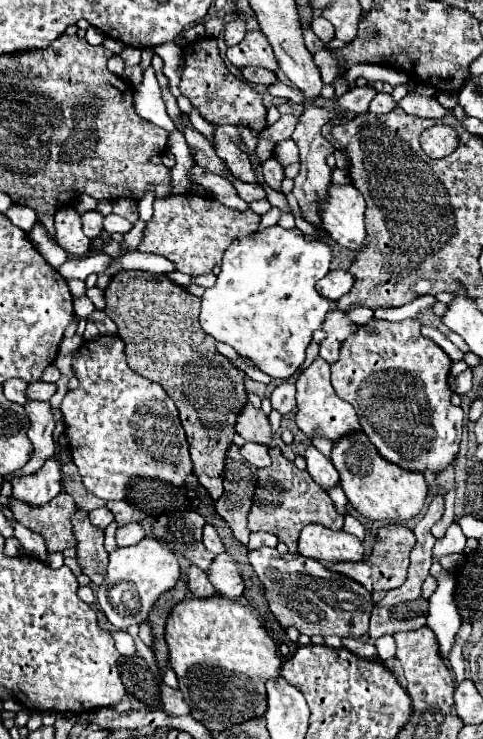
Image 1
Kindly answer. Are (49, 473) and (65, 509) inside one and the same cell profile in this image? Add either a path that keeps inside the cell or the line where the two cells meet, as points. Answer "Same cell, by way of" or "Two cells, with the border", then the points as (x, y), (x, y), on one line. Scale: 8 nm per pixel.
Two cells, with the border (12, 496), (29, 505), (41, 506), (54, 499), (62, 490)

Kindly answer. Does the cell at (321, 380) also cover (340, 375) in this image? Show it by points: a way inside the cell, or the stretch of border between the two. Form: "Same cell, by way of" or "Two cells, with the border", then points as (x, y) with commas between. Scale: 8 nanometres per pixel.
Two cells, with the border (330, 364), (331, 383), (337, 395), (347, 401), (347, 403), (350, 403), (353, 409), (355, 409), (362, 430)

